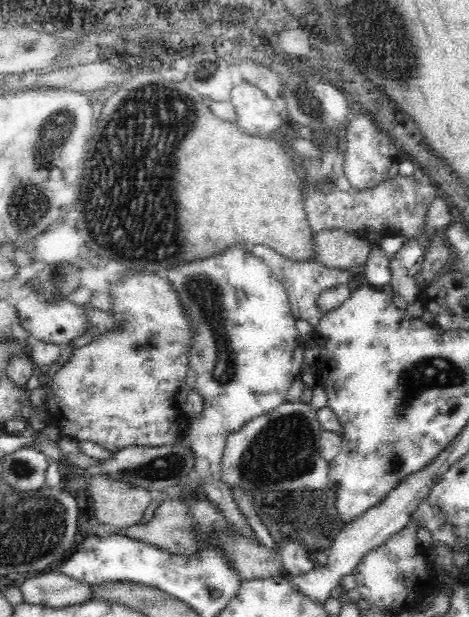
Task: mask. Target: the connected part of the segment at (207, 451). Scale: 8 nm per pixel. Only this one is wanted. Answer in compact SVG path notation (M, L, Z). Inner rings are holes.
M233 245L217 256L171 268L165 275L176 289L184 311L195 324L196 335L192 336L186 384L201 396L203 410L198 417L189 416L185 425L184 439L197 458L192 479L203 487L205 496L225 516L233 530L258 542L245 516L239 511L232 490L222 480L222 457L229 434L241 428L245 422L281 406L286 401L291 384L302 377L305 345L299 341L299 331L295 327L296 314L289 304L283 283L245 245Z

